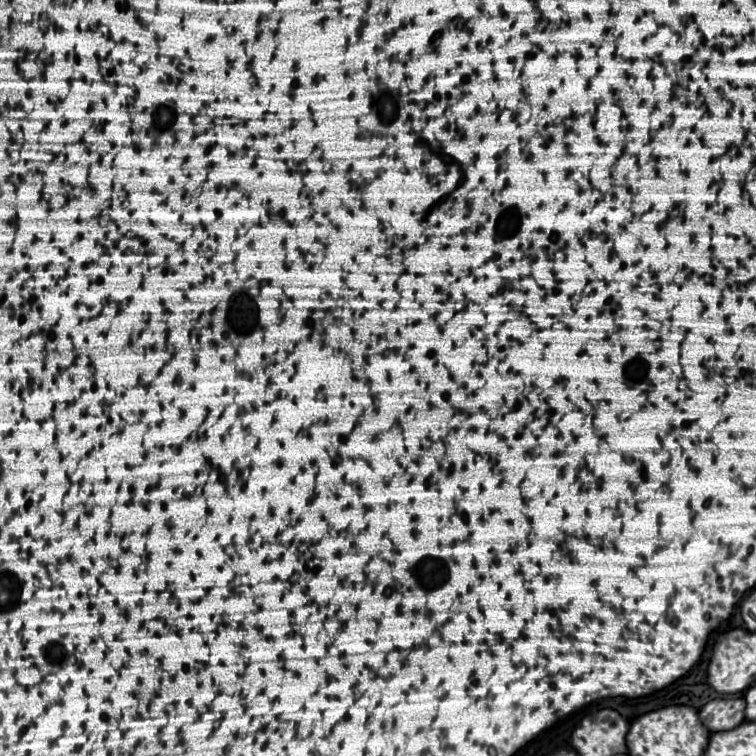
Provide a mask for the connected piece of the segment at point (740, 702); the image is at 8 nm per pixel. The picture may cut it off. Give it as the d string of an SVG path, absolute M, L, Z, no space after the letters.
M743 698L711 700L699 710L699 718L711 732L733 730L745 720L745 700Z

